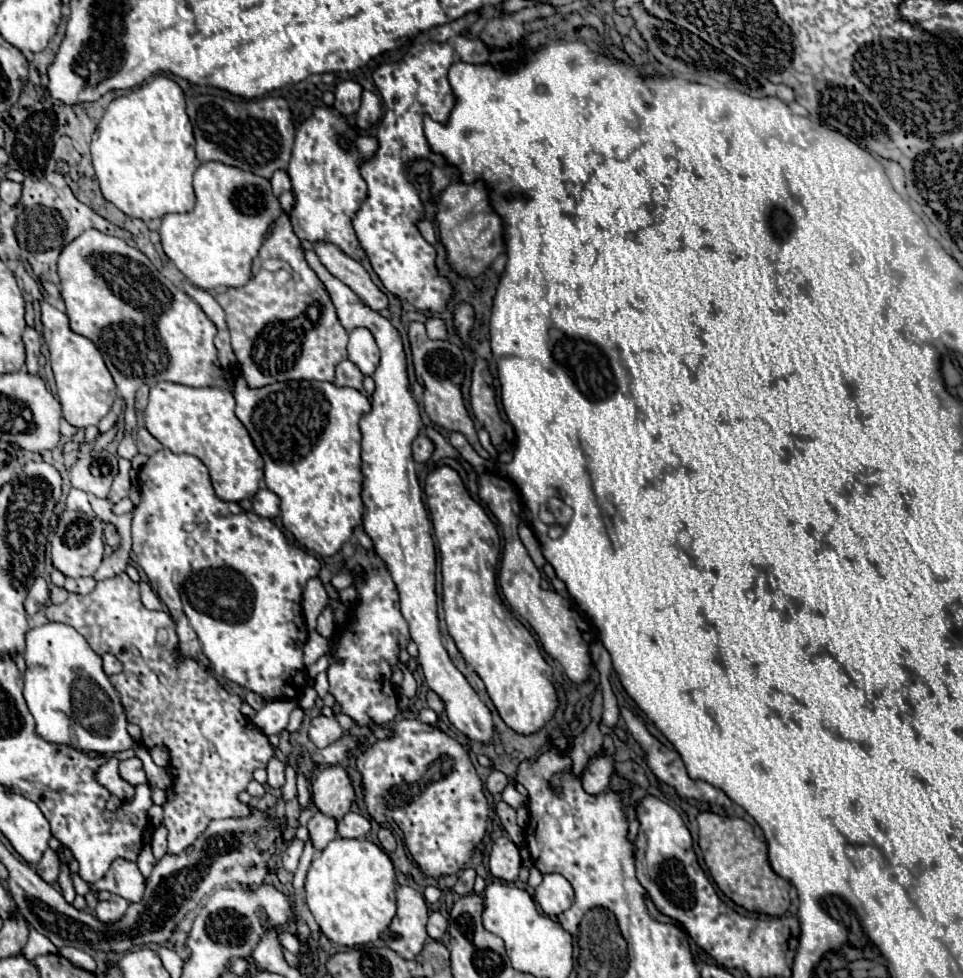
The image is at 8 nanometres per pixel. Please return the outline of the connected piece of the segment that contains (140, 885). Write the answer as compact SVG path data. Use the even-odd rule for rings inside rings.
M114 860L106 876L90 886L90 892L102 892L102 890L118 894L128 902L140 902L146 890L146 880L134 862Z

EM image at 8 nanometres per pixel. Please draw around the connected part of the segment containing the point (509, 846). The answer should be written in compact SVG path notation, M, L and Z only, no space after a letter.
M500 836L498 840L494 840L494 846L490 850L490 872L496 878L514 882L518 878L518 870L520 870L520 854L516 844L508 836Z

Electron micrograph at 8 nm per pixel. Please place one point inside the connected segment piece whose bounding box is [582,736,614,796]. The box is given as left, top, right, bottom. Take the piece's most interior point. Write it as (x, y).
(596, 776)

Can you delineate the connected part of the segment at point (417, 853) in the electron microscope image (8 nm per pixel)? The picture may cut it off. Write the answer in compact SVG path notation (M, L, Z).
M404 718L396 722L392 736L376 740L356 758L356 768L362 774L364 806L370 818L378 824L396 822L396 826L404 832L406 848L426 878L452 876L462 870L486 834L488 802L484 798L482 782L470 762L470 756L456 738L420 720Z

